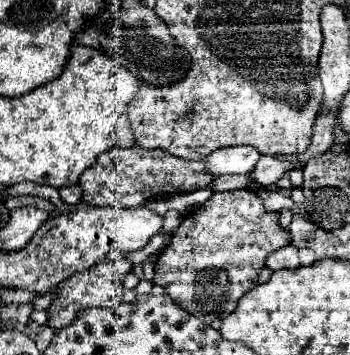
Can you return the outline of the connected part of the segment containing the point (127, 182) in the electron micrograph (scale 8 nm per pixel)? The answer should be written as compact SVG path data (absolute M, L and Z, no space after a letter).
M110 149L104 151L92 167L80 175L82 201L100 207L140 207L151 198L174 196L206 187L214 177L204 169L202 161L182 161L162 149Z

